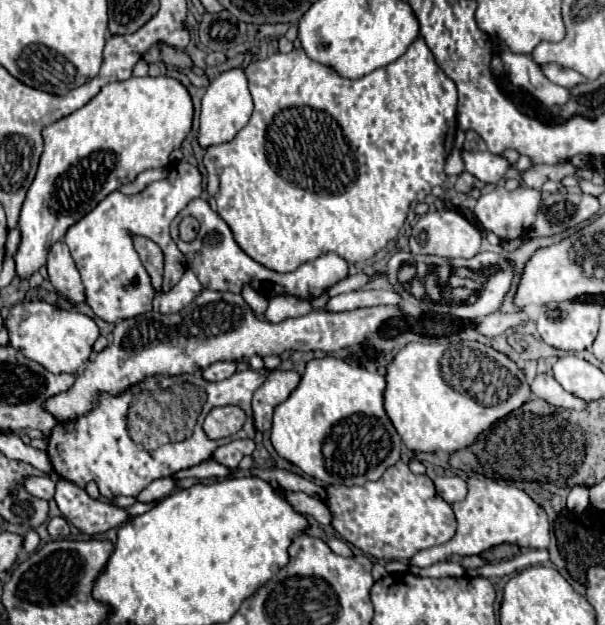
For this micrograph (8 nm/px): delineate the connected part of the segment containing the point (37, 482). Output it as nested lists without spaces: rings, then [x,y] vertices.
[[[55,472],[47,474],[47,476],[33,476],[33,478],[27,478],[25,480],[25,488],[27,492],[31,492],[33,496],[37,498],[43,498],[43,500],[51,500],[53,494],[55,494],[55,484],[59,482],[59,476]]]

